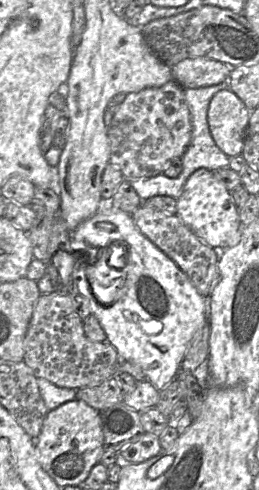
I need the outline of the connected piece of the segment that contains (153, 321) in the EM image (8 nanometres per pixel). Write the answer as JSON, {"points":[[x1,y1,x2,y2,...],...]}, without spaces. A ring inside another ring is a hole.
{"points":[[100,209,82,222,71,238,71,249,76,255,72,280,76,293,85,297,91,314,99,321,107,341,115,348,122,361,139,365,146,379,159,391,172,382,181,369,181,363,192,340,209,321,209,299,199,293,188,276,145,237,136,227,132,215,119,209],[116,245,111,251,115,258,125,251,125,286,118,291,111,305,102,305,94,297,86,277,86,266,81,251,88,246,95,248]]}

